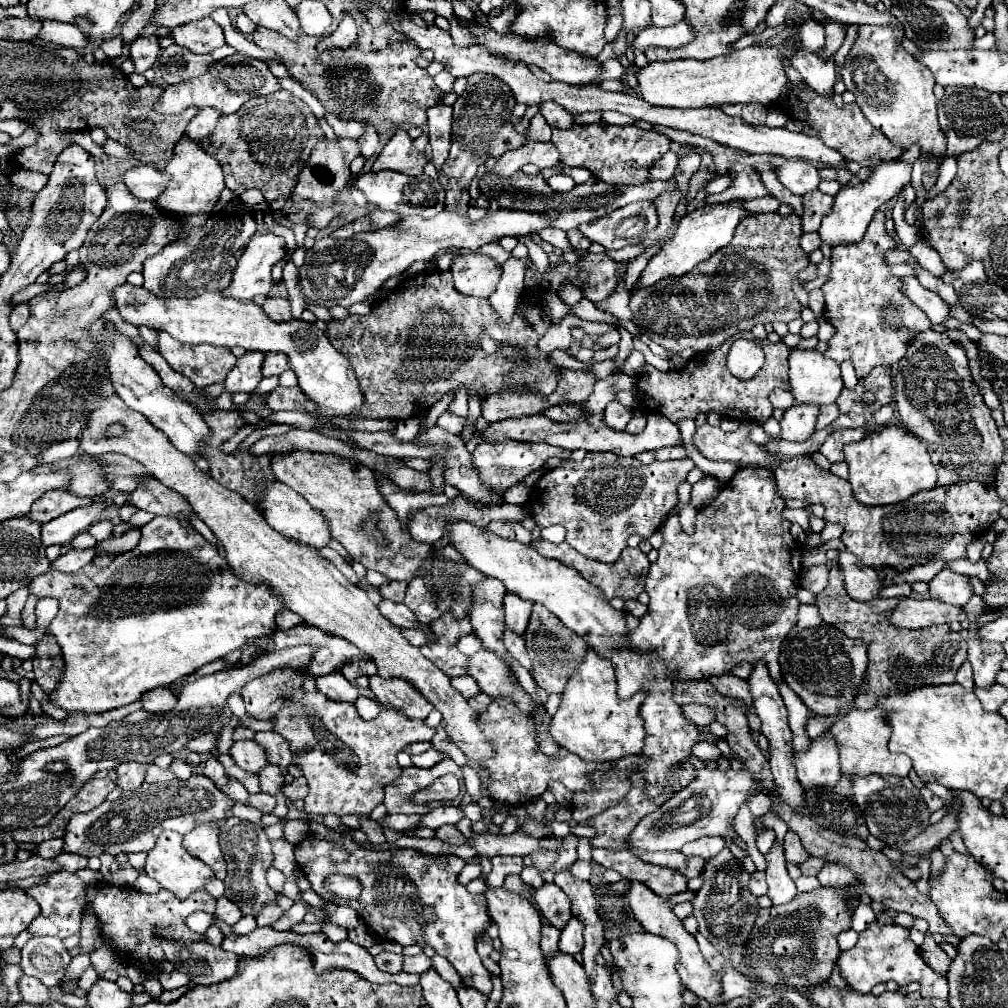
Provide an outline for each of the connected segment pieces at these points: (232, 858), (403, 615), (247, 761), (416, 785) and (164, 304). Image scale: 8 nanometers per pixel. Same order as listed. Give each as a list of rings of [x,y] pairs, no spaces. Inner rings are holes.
[[[231,816],[229,820],[221,822],[219,828],[219,844],[223,850],[223,856],[227,860],[227,878],[225,882],[225,896],[239,906],[239,910],[245,916],[255,916],[263,906],[275,904],[277,902],[277,892],[269,888],[265,874],[267,868],[273,864],[273,852],[271,852],[271,842],[267,834],[263,832],[261,826],[255,826],[247,820]]]
[[[381,600],[381,602],[379,602],[379,610],[381,610],[381,614],[383,614],[391,624],[413,624],[413,622],[415,622],[415,616],[413,616],[411,610],[407,610],[407,606],[403,606],[403,604],[395,604],[395,602]]]
[[[255,740],[235,742],[231,748],[231,758],[237,762],[239,768],[249,770],[249,772],[259,772],[263,766],[269,764],[265,748],[257,744]]]
[[[441,760],[433,768],[403,768],[399,778],[393,780],[387,788],[384,788],[383,804],[387,809],[387,814],[427,814],[432,809],[448,804],[447,802],[429,802],[429,804],[415,804],[413,796],[427,786],[431,786],[439,776],[443,774],[457,774],[459,768],[453,760]]]
[[[123,284],[117,290],[117,308],[125,322],[135,326],[149,326],[155,330],[165,330],[175,340],[183,344],[215,344],[215,346],[243,346],[245,350],[259,352],[283,352],[289,358],[291,370],[297,374],[299,388],[303,394],[315,402],[315,412],[311,416],[317,418],[315,430],[323,436],[339,438],[345,444],[357,448],[357,444],[349,438],[349,430],[331,424],[331,418],[357,418],[363,406],[363,392],[359,388],[357,376],[349,364],[349,360],[331,346],[325,332],[321,332],[315,324],[307,324],[303,320],[287,320],[273,322],[261,306],[233,302],[233,298],[223,298],[221,292],[207,292],[203,296],[191,300],[161,300],[153,294],[147,294],[141,286]]]

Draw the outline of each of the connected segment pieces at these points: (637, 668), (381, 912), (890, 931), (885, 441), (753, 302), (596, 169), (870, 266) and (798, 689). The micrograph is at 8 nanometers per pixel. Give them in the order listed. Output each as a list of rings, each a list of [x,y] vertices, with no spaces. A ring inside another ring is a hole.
[[[465,520],[447,522],[445,536],[449,538],[449,544],[455,546],[459,554],[463,554],[467,564],[477,568],[485,576],[501,580],[507,590],[515,590],[515,594],[523,596],[523,600],[543,604],[569,630],[581,636],[587,642],[587,646],[591,646],[599,656],[609,658],[615,666],[619,698],[623,700],[631,698],[631,694],[639,690],[647,692],[639,708],[639,714],[645,720],[645,730],[647,730],[647,742],[643,752],[639,755],[620,758],[607,772],[595,770],[587,774],[595,786],[589,792],[583,792],[583,790],[573,792],[573,798],[571,798],[573,820],[583,822],[601,814],[611,806],[617,806],[623,800],[623,796],[629,792],[631,788],[629,778],[635,772],[641,772],[643,780],[647,782],[645,784],[647,798],[655,798],[665,790],[679,792],[685,786],[689,786],[695,780],[695,766],[689,760],[691,748],[701,740],[701,728],[689,722],[683,716],[681,706],[673,700],[673,682],[663,658],[659,658],[657,654],[639,654],[629,646],[625,612],[611,608],[605,594],[593,584],[589,584],[575,568],[563,566],[559,560],[545,558],[535,550],[531,550],[531,546],[527,544],[495,536],[487,532],[487,528],[475,526]]]
[[[313,836],[305,838],[301,844],[295,846],[295,860],[299,864],[299,868],[303,870],[303,874],[307,876],[307,880],[311,882],[311,888],[315,894],[319,894],[323,900],[331,902],[331,894],[323,888],[323,882],[329,874],[347,874],[347,876],[353,876],[361,882],[363,886],[363,892],[359,896],[359,900],[355,902],[349,902],[349,906],[353,910],[357,910],[357,914],[363,918],[363,922],[381,938],[381,940],[393,940],[393,942],[399,942],[401,946],[411,946],[411,944],[427,944],[431,946],[439,956],[447,958],[455,970],[459,972],[461,980],[465,986],[471,986],[475,990],[479,990],[481,994],[489,996],[493,984],[491,984],[491,978],[483,978],[481,982],[473,982],[471,978],[477,978],[477,976],[469,976],[469,972],[477,972],[475,964],[481,962],[477,950],[475,950],[475,940],[479,934],[483,934],[489,926],[489,916],[487,916],[487,904],[485,904],[485,896],[483,894],[471,894],[465,886],[461,886],[457,882],[457,874],[459,870],[465,866],[465,860],[461,860],[459,856],[449,856],[445,858],[447,862],[437,862],[435,856],[429,856],[429,854],[423,854],[423,852],[417,852],[417,850],[409,850],[409,848],[393,848],[393,850],[365,850],[361,846],[355,846],[355,850],[349,850],[349,858],[341,864],[333,862],[333,860],[327,860],[327,842],[325,840],[317,840]],[[425,906],[433,906],[435,908],[435,920],[433,922],[427,922],[423,924],[421,922],[421,912]]]
[[[873,922],[859,936],[859,942],[851,950],[839,954],[837,966],[839,966],[843,980],[849,984],[849,988],[855,988],[859,992],[871,992],[871,988],[875,984],[895,980],[899,986],[907,986],[909,982],[919,982],[921,996],[925,996],[925,998],[939,998],[939,1000],[949,998],[947,978],[939,976],[925,964],[925,960],[919,954],[919,948],[909,938],[909,930],[903,926],[897,926],[897,924],[881,926],[879,922]]]
[[[885,426],[867,438],[845,446],[845,462],[849,466],[849,484],[857,502],[867,506],[897,504],[909,496],[937,486],[937,470],[931,464],[925,444],[899,426]]]
[[[777,212],[745,216],[739,224],[739,232],[735,234],[733,242],[729,242],[723,250],[715,252],[711,258],[697,264],[689,274],[683,274],[683,278],[669,278],[667,282],[657,282],[649,290],[639,290],[639,294],[631,294],[629,306],[637,316],[635,324],[645,334],[649,334],[651,340],[655,340],[667,350],[679,352],[685,348],[693,348],[695,352],[701,352],[719,348],[729,336],[743,330],[751,330],[757,322],[771,324],[779,320],[787,324],[799,318],[801,304],[795,298],[791,284],[795,274],[809,264],[807,254],[799,246],[801,234],[801,218],[795,214],[787,218],[781,218]]]
[[[577,124],[571,130],[553,130],[551,142],[561,152],[561,162],[565,166],[587,168],[593,176],[603,182],[617,184],[643,184],[649,178],[647,168],[669,152],[671,140],[655,130],[643,130],[639,126],[613,126],[613,124]]]
[[[881,210],[875,212],[867,234],[863,236],[863,242],[857,242],[855,246],[837,246],[831,252],[831,272],[829,282],[823,284],[825,292],[825,320],[833,324],[835,334],[829,340],[829,348],[825,350],[825,358],[835,360],[837,364],[843,360],[849,360],[857,372],[859,378],[865,378],[875,366],[887,362],[895,364],[905,356],[905,350],[909,342],[919,334],[929,330],[933,324],[925,316],[921,308],[917,308],[903,292],[901,292],[901,280],[889,272],[889,264],[885,260],[885,254],[889,250],[897,248],[897,240],[885,230],[885,214]]]
[[[801,606],[798,621],[781,646],[781,672],[789,688],[807,704],[815,714],[835,714],[839,706],[853,700],[855,686],[859,686],[863,670],[867,670],[867,648],[863,642],[847,638],[833,626],[823,626],[815,606]]]

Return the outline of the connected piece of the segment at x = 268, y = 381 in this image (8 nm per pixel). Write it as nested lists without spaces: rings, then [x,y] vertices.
[[[263,378],[259,384],[257,384],[257,390],[253,390],[255,396],[261,396],[261,394],[269,394],[271,390],[275,390],[279,386],[279,380],[277,378]]]

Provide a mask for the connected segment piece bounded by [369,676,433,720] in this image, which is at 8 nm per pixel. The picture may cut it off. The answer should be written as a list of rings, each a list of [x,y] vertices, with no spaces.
[[[371,676],[369,688],[381,706],[395,708],[409,718],[425,720],[429,716],[429,712],[433,710],[433,706],[409,682],[403,682],[399,678],[389,680],[389,678]]]

